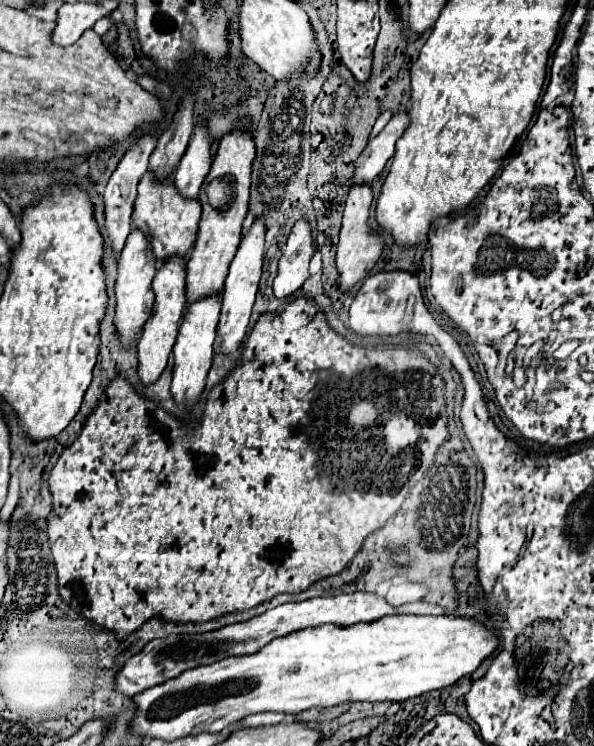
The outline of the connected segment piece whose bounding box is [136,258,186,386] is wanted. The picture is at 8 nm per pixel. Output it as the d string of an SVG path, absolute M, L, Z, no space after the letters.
M170 258L168 262L164 262L160 266L160 270L154 276L152 288L156 294L156 302L152 308L152 314L148 318L148 322L144 324L142 336L138 340L138 378L144 386L154 384L160 374L164 372L166 364L168 364L168 356L172 352L172 346L176 342L176 334L184 316L184 280L186 280L186 270L184 270L186 260L184 258Z

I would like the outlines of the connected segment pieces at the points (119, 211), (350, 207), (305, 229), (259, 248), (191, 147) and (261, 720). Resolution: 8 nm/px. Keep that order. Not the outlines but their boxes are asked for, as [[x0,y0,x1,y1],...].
[[104,136,156,256],[336,186,382,292],[272,220,314,298],[218,220,264,354],[174,126,212,198],[241,712,284,728]]

